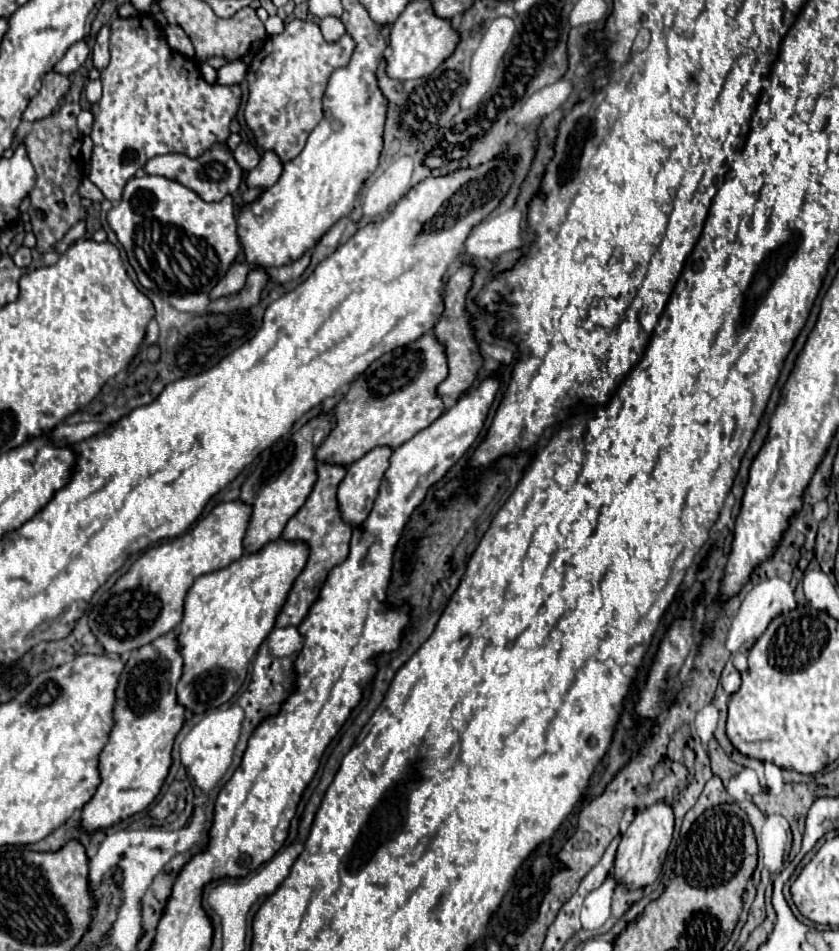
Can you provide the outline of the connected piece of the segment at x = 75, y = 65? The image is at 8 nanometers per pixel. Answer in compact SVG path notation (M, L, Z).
M77 41L73 47L69 47L69 51L63 55L63 59L55 65L55 71L71 75L73 71L77 71L85 63L87 55L89 55L87 43L85 41Z

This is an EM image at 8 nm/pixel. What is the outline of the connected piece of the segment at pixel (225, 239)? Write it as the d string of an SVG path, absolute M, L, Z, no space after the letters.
M141 175L127 181L123 199L107 213L111 229L117 233L131 267L137 273L139 283L149 291L159 291L163 297L183 297L191 293L209 293L227 273L229 265L239 253L237 221L233 197L227 195L219 203L203 201L195 191L183 187L177 181L155 175Z

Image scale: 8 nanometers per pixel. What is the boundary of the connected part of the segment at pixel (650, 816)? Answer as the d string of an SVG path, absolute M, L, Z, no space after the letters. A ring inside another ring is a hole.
M661 799L655 805L639 811L633 825L627 829L627 833L623 833L623 839L619 843L613 865L613 877L619 877L619 883L625 883L627 887L651 885L661 873L667 849L673 839L673 829L675 829L675 815L673 807L667 801Z

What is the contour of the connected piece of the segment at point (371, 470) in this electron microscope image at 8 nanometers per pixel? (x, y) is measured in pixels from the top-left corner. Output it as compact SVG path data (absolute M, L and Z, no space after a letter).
M375 447L365 457L349 465L345 479L339 485L337 499L343 519L351 525L361 525L375 503L379 485L389 467L391 447Z

